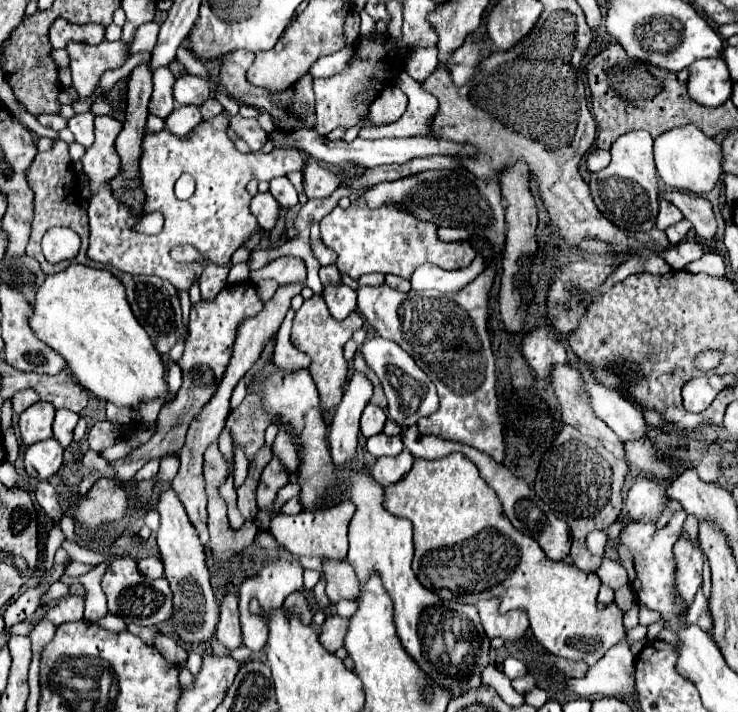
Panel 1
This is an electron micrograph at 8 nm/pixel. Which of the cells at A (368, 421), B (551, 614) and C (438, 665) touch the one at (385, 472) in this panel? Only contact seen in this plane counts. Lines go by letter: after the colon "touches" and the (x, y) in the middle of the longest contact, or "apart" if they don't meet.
A: apart
B: touches (403, 477)
C: touches (375, 479)

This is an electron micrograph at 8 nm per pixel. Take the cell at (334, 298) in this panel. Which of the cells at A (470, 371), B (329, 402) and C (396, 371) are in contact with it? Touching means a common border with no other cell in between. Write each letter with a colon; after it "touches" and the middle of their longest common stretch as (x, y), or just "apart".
A: touches (356, 300)
B: touches (332, 315)
C: apart

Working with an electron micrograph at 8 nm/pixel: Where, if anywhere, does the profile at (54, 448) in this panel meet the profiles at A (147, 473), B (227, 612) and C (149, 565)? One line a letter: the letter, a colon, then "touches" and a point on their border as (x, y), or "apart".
A: apart
B: apart
C: apart

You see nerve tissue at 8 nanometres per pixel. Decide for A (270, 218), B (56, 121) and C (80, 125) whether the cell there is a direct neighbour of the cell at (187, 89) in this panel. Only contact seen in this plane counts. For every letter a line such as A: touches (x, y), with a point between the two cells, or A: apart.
A: apart
B: apart
C: apart

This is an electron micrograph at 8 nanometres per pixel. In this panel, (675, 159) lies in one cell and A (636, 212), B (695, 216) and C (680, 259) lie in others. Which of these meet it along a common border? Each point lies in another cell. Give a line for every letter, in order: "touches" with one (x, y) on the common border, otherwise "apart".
A: touches (654, 160)
B: touches (686, 191)
C: apart

